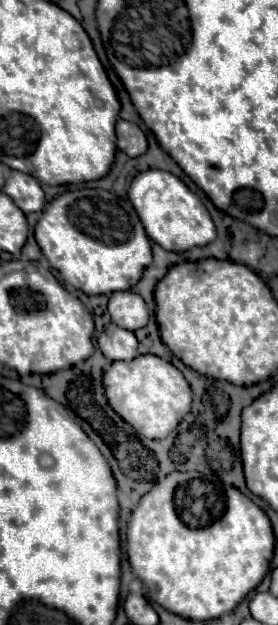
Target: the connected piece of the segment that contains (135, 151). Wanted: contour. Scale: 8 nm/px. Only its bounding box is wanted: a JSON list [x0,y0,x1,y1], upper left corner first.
[116,120,148,158]

